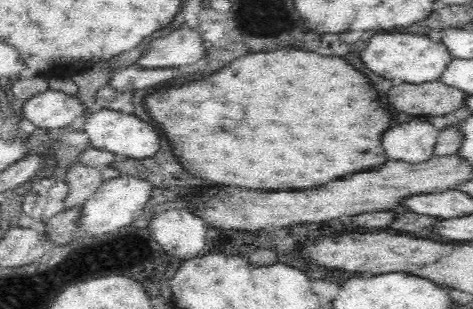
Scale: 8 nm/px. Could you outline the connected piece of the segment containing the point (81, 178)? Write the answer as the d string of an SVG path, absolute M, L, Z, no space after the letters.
M77 161L66 169L64 182L69 187L69 193L63 200L62 211L69 211L75 207L81 207L97 191L103 183L101 169L95 169Z

